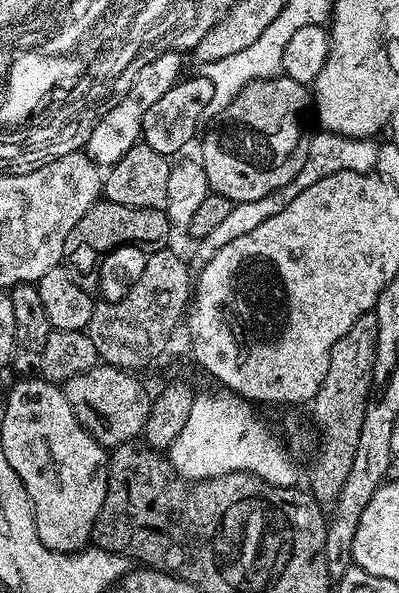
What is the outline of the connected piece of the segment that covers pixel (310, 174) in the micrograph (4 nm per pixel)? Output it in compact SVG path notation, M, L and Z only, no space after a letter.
M322 130L316 131L316 133L312 140L310 137L306 141L307 157L305 162L288 184L273 190L273 194L265 194L265 198L253 198L253 202L233 204L226 219L214 227L208 237L198 241L199 249L196 250L195 256L199 262L213 258L213 254L217 254L217 250L221 250L221 246L225 246L225 242L233 242L233 238L237 238L241 234L249 234L249 230L261 226L261 222L265 222L265 218L273 218L273 214L285 210L285 206L289 206L289 202L293 202L293 198L297 198L297 194L301 194L301 190L309 190L309 186L313 186L313 182L321 182L321 178L329 178L329 174L337 174L338 172L371 172L374 169L379 153L379 144L374 139L362 140Z

